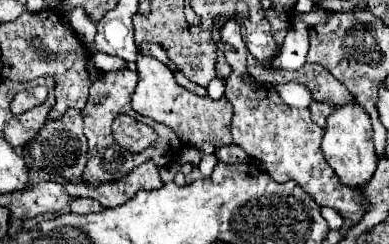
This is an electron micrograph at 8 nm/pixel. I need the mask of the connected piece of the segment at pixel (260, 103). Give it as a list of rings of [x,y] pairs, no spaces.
[[[235,20],[225,22],[225,26],[221,28],[221,38],[223,42],[229,44],[225,58],[233,68],[231,76],[225,80],[224,94],[233,104],[233,124],[231,124],[233,142],[241,146],[249,156],[257,158],[275,182],[295,180],[307,194],[311,194],[317,200],[319,206],[331,206],[343,218],[349,218],[353,224],[357,224],[365,212],[361,190],[343,186],[333,168],[327,164],[319,144],[321,142],[319,136],[323,136],[325,130],[311,120],[309,108],[293,108],[285,104],[271,86],[267,86],[265,90],[265,86],[251,88],[241,82],[241,74],[247,72],[245,70],[247,48],[241,36],[241,26]]]

